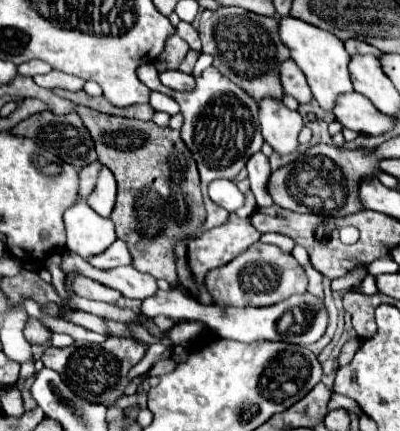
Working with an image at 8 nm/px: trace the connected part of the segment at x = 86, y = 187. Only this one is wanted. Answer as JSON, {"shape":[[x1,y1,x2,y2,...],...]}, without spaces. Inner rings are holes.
{"shape":[[94,162,94,164,84,166,84,168,78,170,78,174,80,174,80,192,78,192,78,196,80,198,88,198,90,192,94,190,98,170,100,170,100,162]]}

